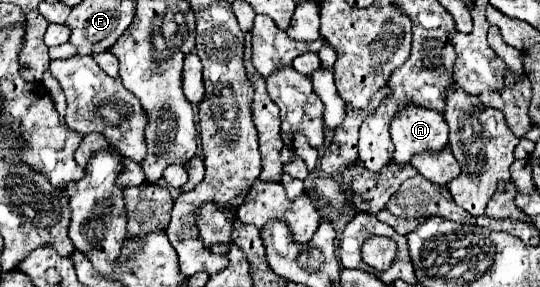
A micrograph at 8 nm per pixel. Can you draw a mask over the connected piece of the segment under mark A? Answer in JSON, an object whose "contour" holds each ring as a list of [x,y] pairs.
{"contour":[[[403,108],[391,122],[395,144],[393,162],[405,164],[421,152],[441,152],[447,146],[447,122],[441,112],[425,108]]]}

